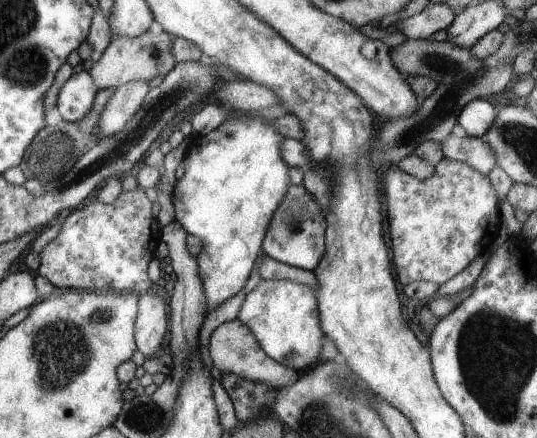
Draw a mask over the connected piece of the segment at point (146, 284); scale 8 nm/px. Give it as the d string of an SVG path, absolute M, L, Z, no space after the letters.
M125 188L111 204L91 199L74 212L66 213L61 224L59 235L39 253L39 275L49 279L55 288L141 294L151 287L147 265L153 259L153 249L159 245L162 229L151 213L151 201L143 188Z

